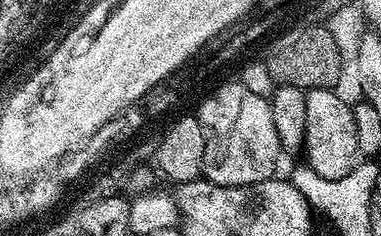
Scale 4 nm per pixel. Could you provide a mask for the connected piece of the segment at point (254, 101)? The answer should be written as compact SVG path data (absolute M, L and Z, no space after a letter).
M245 85L223 87L214 99L202 103L199 121L207 133L203 176L209 182L221 186L249 186L276 175L275 163L281 157L281 145L277 138L277 126L273 126L273 114L268 97Z

